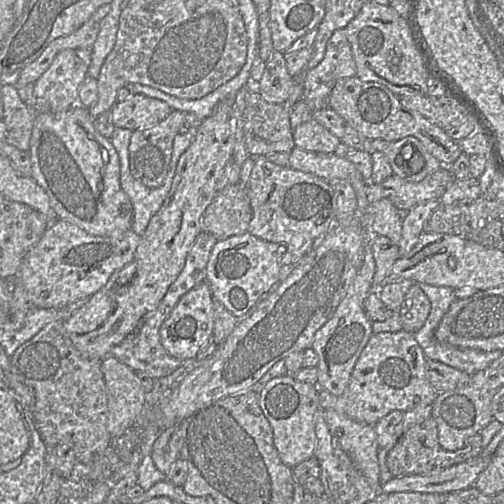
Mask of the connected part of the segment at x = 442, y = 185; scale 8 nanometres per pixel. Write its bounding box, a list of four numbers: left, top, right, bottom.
[366,167,455,210]

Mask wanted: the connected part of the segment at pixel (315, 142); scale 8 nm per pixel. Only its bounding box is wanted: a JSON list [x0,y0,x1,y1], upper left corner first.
[293,120,340,153]

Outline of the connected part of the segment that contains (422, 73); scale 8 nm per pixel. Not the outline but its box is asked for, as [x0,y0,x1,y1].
[345,1,431,95]

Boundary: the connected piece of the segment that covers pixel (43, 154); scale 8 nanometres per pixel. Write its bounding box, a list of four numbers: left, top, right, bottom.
[28,104,134,236]

